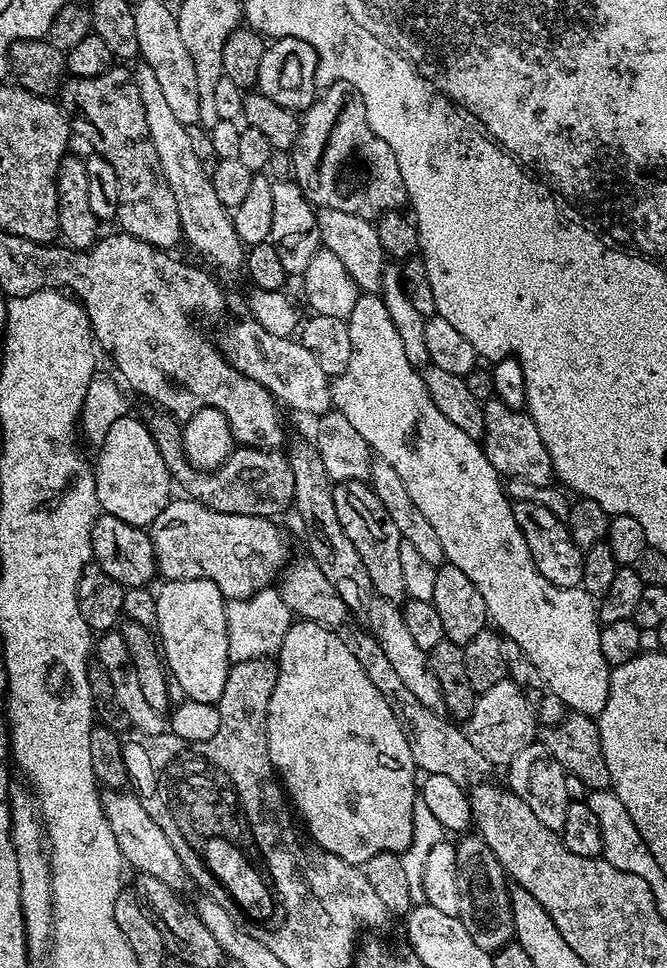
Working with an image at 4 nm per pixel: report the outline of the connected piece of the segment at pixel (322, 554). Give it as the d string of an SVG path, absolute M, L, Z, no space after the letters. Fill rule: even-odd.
M296 440L290 444L287 445L286 455L290 470L294 470L294 512L300 515L304 523L304 536L308 539L307 555L316 563L318 570L326 574L326 582L338 590L338 598L346 602L349 612L367 613L368 603L374 598L370 574L366 574L366 566L362 566L362 558L358 558L354 542L346 538L342 522L338 522L338 510L334 510L332 501L333 481L326 474L326 466L322 466L315 443Z

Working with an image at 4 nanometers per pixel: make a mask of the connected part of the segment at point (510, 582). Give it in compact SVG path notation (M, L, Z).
M361 294L354 306L354 310L348 316L347 322L348 329L350 330L350 346L352 347L350 366L346 366L346 370L342 375L335 377L331 381L332 408L335 411L343 413L344 417L354 425L354 430L358 430L358 434L362 434L362 438L366 438L369 449L379 459L384 460L390 466L394 466L394 471L401 476L402 482L406 485L406 491L410 494L410 498L414 498L415 504L418 505L418 510L422 510L424 517L430 521L430 526L434 526L434 531L438 533L438 538L442 542L445 561L458 566L458 570L462 570L462 574L466 574L466 578L470 578L470 582L474 582L474 586L478 586L478 594L482 594L482 602L486 602L489 621L507 639L513 640L518 646L522 646L526 658L530 658L530 662L534 662L543 687L554 690L554 694L558 694L558 698L562 698L565 709L581 712L584 716L599 717L600 711L606 706L610 669L606 658L602 658L602 642L600 641L600 629L602 625L598 615L597 601L591 594L584 591L583 587L559 588L550 582L546 582L546 578L542 578L538 566L534 566L534 558L530 554L530 546L526 546L526 538L522 538L522 530L518 530L518 522L514 522L512 500L506 491L505 485L502 483L500 473L494 470L494 466L490 466L483 447L481 447L478 441L470 438L470 434L462 434L462 430L458 430L458 426L454 426L454 422L449 422L442 415L442 410L438 410L438 406L434 406L434 402L424 385L421 373L412 365L410 358L406 358L406 349L402 347L402 338L398 338L398 330L394 330L394 322L390 322L390 312L386 310L384 299L379 294Z

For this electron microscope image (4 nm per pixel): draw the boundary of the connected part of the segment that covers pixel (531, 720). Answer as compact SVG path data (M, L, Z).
M506 678L498 682L498 686L490 686L490 690L479 693L474 714L470 714L466 722L466 735L470 746L474 746L474 750L478 750L478 754L482 754L489 765L508 765L514 754L526 750L526 746L533 744L538 736L536 711L532 709L527 691Z

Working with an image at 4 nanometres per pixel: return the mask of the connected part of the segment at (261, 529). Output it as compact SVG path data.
M173 498L168 505L154 518L150 526L150 535L156 566L159 575L169 580L209 580L222 590L225 601L241 600L253 596L258 590L269 587L279 577L285 567L284 555L288 552L288 540L279 528L275 519L267 516L243 516L242 514L222 514L218 510L210 510L191 498Z

